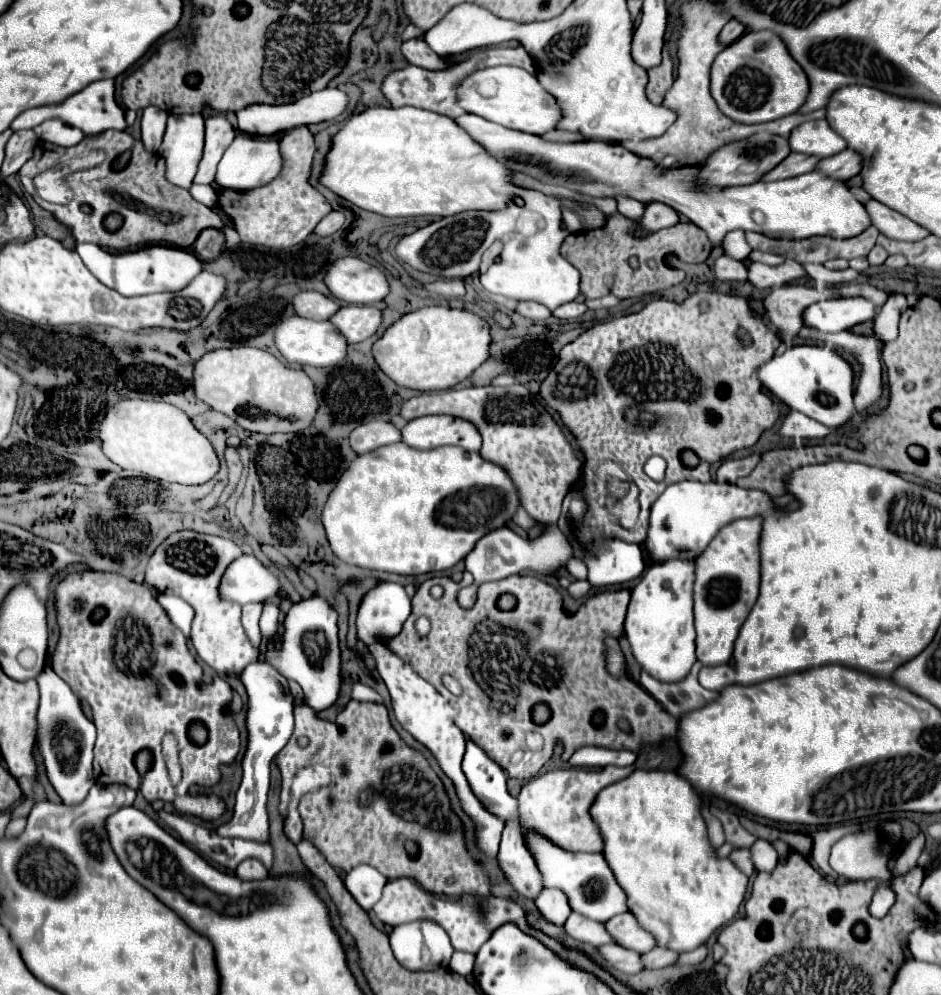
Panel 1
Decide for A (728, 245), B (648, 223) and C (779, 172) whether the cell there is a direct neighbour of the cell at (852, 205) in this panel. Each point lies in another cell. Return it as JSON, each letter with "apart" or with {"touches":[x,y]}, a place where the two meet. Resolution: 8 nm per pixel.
{"A":{"touches":[731,231]},"B":{"touches":[664,204]},"C":{"touches":[787,177]}}

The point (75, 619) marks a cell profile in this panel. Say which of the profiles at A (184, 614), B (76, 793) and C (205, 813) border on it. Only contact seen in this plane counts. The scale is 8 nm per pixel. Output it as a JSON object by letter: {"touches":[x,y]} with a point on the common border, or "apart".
{"A":{"touches":[172,621]},"B":{"touches":[64,681]},"C":{"touches":[179,795]}}

